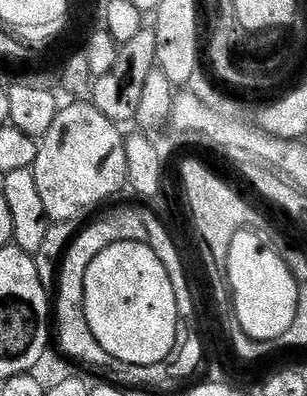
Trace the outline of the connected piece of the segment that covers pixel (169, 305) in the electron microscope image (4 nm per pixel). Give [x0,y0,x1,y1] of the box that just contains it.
[84,241,180,365]

